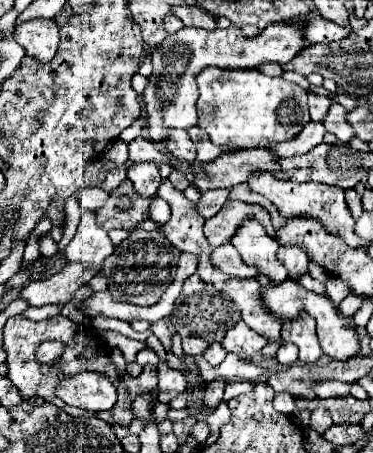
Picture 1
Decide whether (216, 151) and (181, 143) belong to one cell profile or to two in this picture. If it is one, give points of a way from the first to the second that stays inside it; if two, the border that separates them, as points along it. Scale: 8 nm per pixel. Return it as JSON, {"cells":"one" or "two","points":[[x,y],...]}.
{"cells":"two","points":[[187,129],[187,132],[189,133],[191,140],[195,143],[197,159]]}

